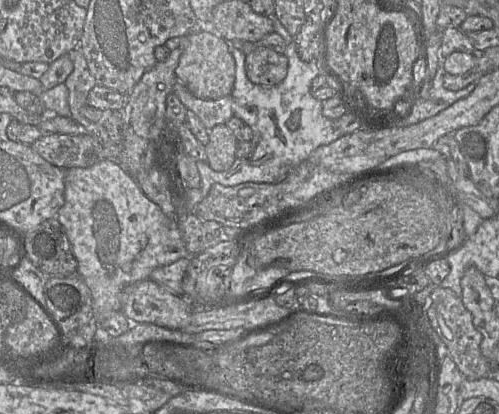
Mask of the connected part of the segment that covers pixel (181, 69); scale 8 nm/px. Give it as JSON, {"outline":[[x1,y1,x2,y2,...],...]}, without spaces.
{"outline":[[210,28,196,29,187,36,187,46,175,69,176,79,195,97,217,100,228,96,235,82,235,61,228,42]]}

